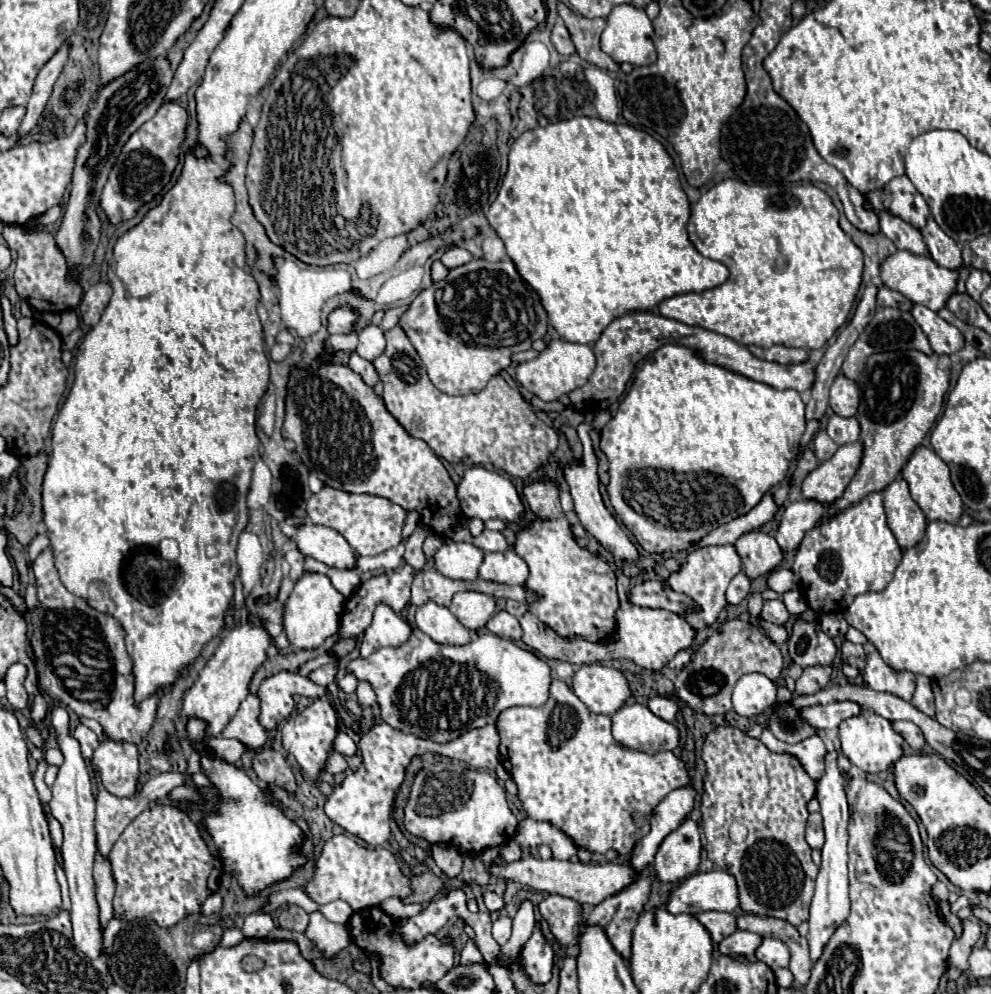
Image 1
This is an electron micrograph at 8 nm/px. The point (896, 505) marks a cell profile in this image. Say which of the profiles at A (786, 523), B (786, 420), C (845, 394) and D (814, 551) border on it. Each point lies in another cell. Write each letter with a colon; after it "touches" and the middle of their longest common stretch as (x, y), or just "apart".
A: apart
B: apart
C: apart
D: touches (887, 523)

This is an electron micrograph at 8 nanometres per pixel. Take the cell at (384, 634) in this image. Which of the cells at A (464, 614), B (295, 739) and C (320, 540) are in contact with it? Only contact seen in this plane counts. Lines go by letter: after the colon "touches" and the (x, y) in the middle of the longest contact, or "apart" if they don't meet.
A: apart
B: apart
C: apart

